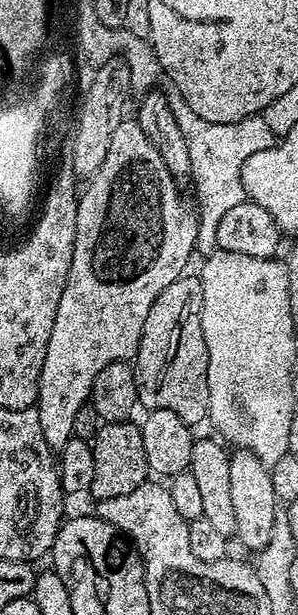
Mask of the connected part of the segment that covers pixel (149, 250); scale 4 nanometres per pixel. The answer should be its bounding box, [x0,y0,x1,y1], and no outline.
[38,118,198,450]

